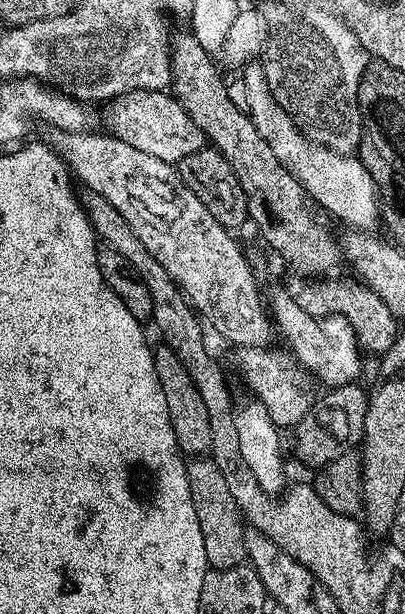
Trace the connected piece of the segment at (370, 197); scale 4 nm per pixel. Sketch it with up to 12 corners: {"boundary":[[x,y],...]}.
{"boundary":[[261,61],[241,67],[246,110],[323,211],[373,231],[380,195],[362,159],[307,138]]}

